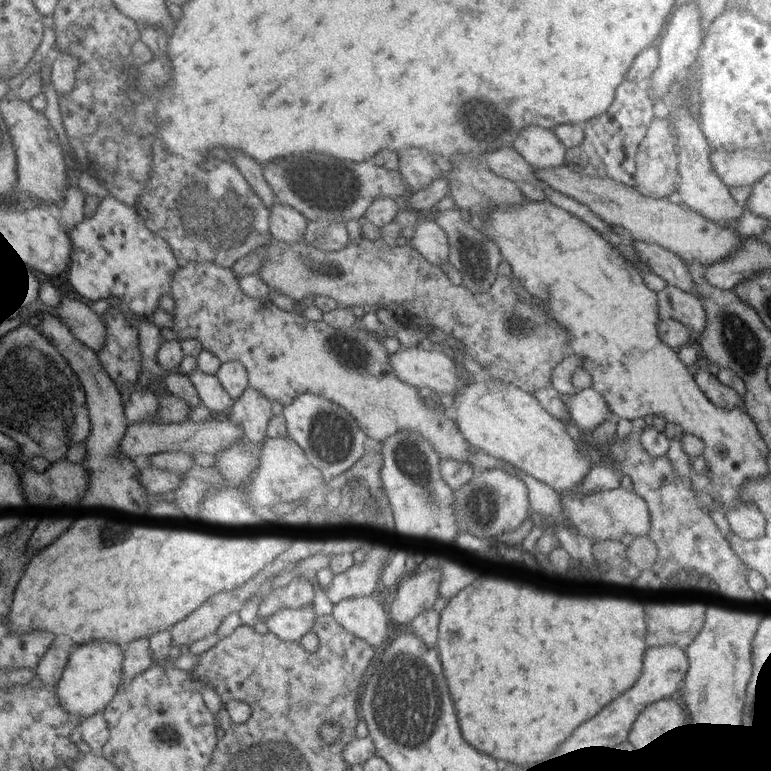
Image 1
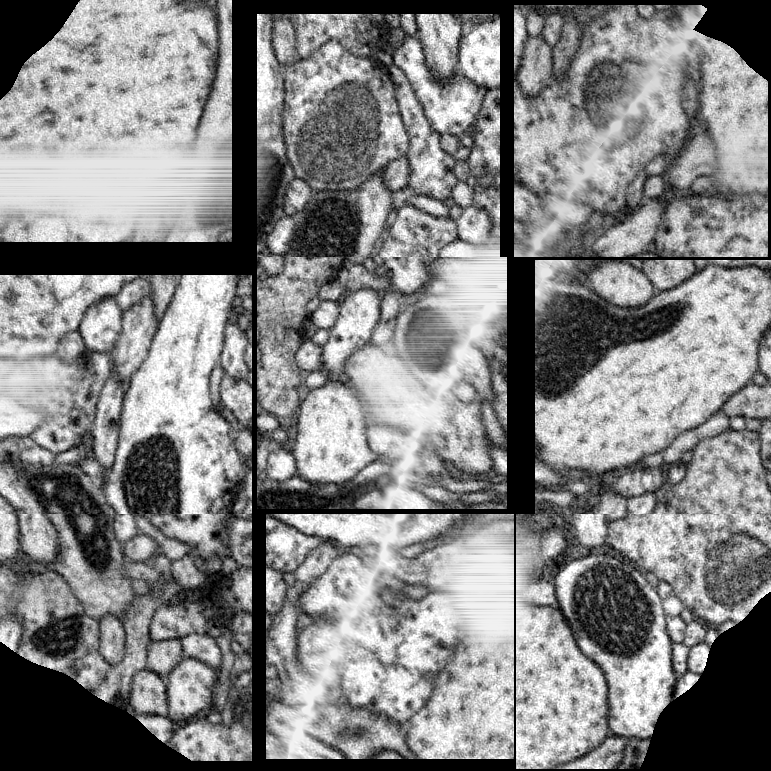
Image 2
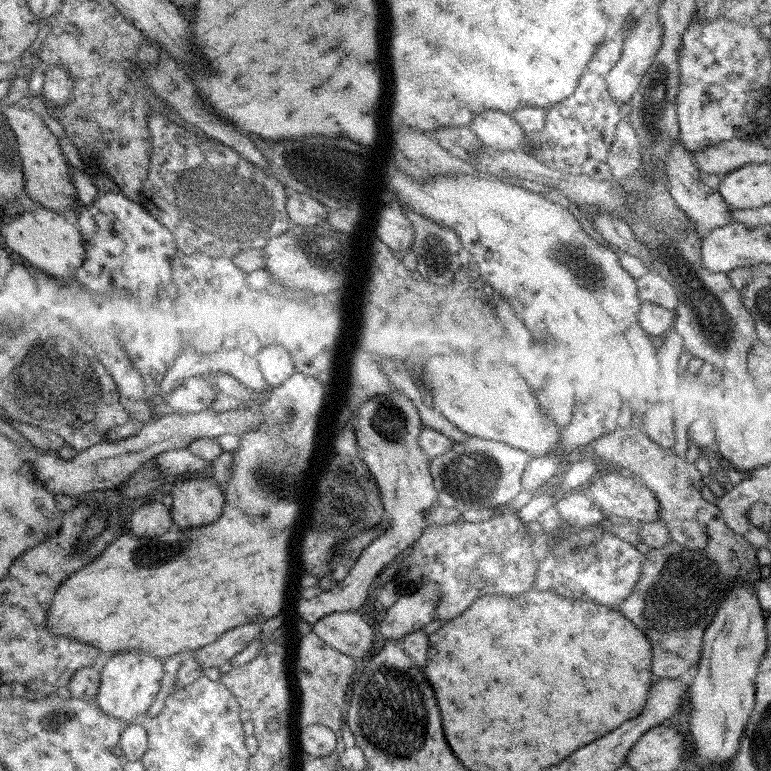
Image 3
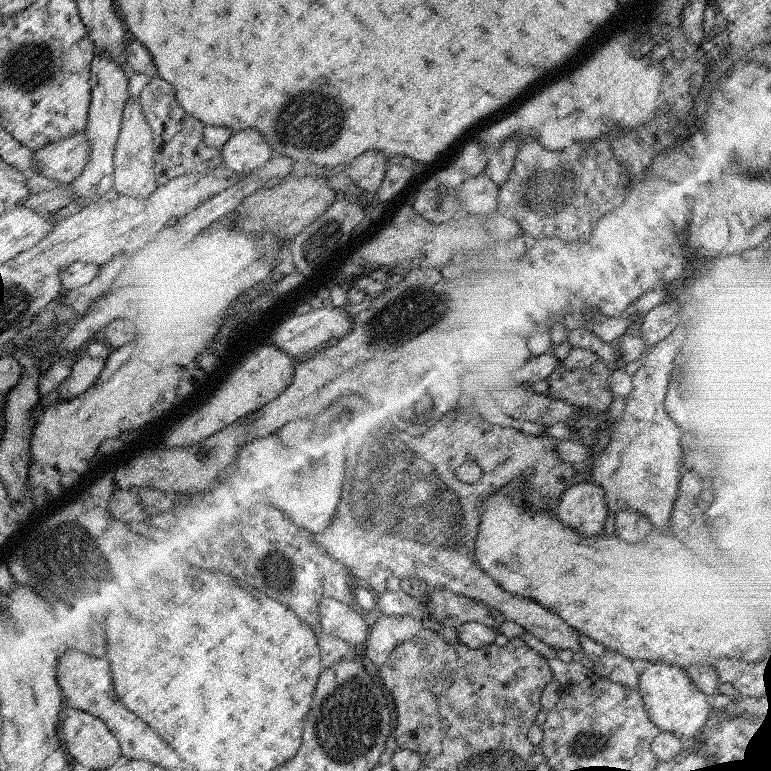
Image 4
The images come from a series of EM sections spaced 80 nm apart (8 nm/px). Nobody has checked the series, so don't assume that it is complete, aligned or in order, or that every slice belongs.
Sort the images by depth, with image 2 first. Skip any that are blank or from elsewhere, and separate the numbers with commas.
2, 3, 1, 4

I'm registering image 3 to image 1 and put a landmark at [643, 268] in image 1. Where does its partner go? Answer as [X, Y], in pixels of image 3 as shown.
[618, 255]

